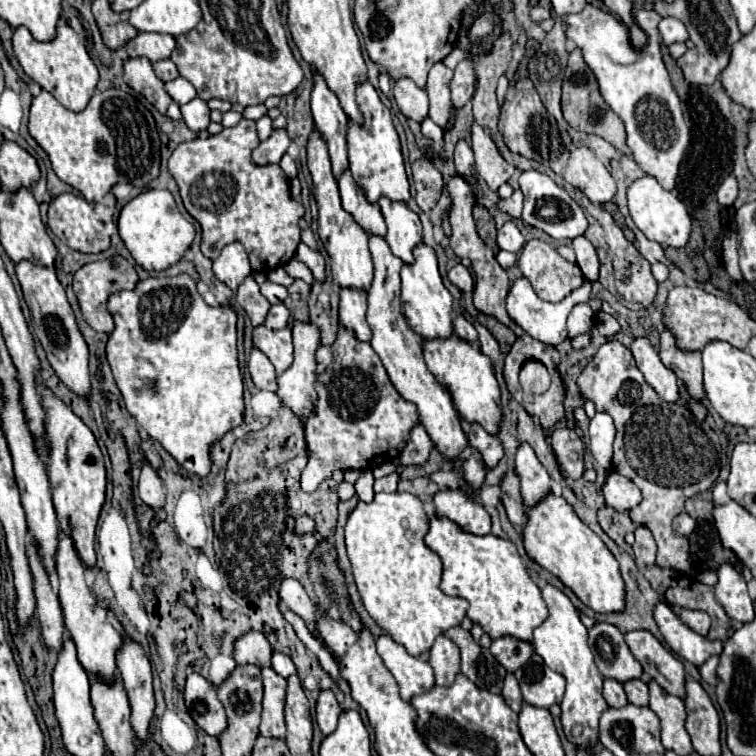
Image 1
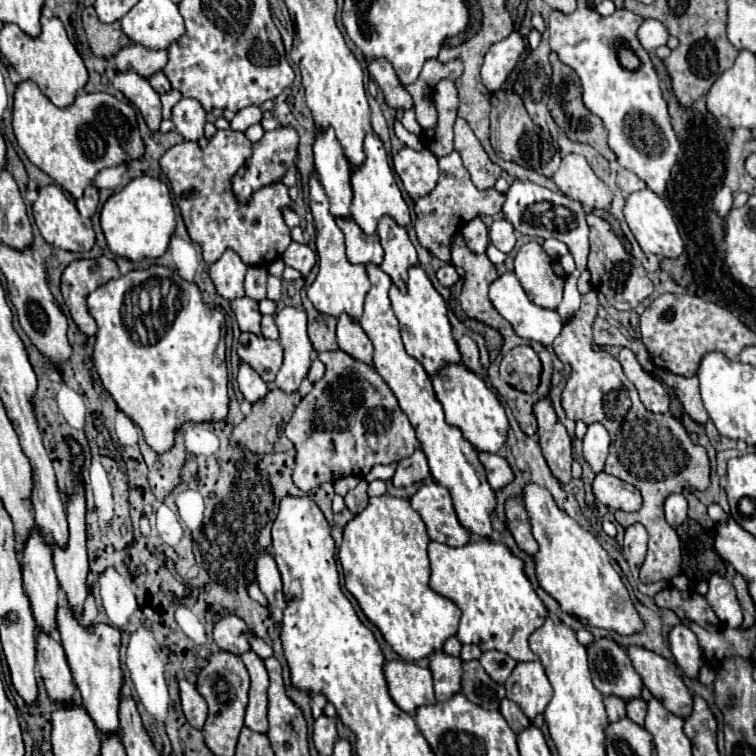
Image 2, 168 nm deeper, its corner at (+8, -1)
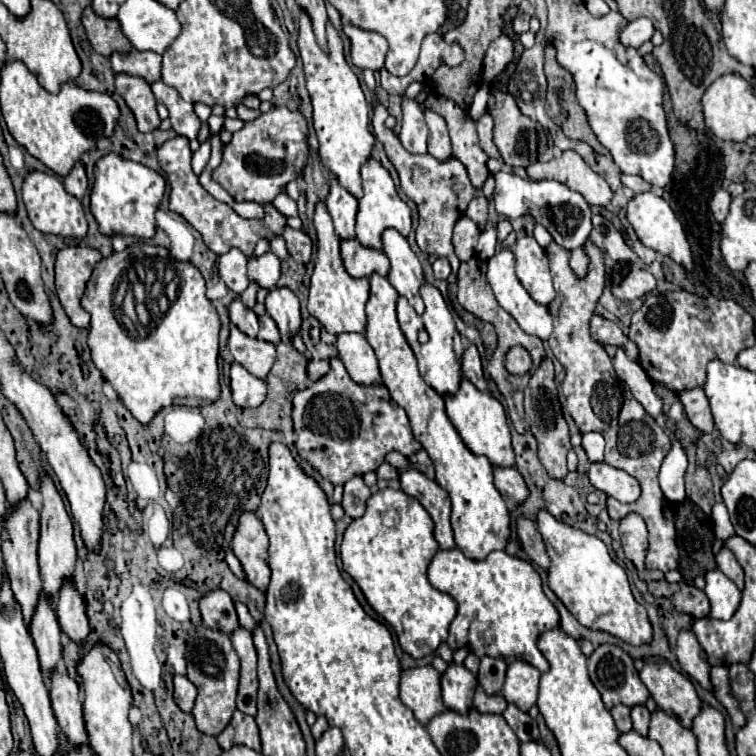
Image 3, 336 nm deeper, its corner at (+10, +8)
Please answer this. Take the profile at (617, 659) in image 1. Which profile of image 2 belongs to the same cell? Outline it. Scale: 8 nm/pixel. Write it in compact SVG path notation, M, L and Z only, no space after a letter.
M594 639L594 643L588 645L588 661L594 687L602 695L618 695L624 701L640 695L642 679L626 651L612 639Z

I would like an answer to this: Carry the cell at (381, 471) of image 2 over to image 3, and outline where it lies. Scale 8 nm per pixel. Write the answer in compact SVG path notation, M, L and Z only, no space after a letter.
M392 451L386 456L386 462L398 470L400 478L400 488L408 494L414 496L432 516L436 528L434 536L440 544L442 550L452 550L454 536L452 536L452 526L450 526L450 498L448 492L442 490L434 480L426 478L420 470L412 468L407 457L400 452Z

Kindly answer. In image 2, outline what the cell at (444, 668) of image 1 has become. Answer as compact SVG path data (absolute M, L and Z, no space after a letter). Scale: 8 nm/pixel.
M436 649L430 655L430 671L434 675L434 691L436 701L450 699L454 691L460 691L460 679L462 679L462 661L444 653L442 649Z

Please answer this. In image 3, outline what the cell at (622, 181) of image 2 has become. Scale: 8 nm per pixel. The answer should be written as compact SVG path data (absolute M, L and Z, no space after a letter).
M622 174L622 184L624 186L628 186L634 194L640 194L640 192L648 192L648 190L652 190L652 186L648 184L648 182L644 182L644 178L640 178L640 176L624 176Z

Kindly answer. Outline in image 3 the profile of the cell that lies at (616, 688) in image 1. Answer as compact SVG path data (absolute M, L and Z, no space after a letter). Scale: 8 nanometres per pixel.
M614 706L610 710L610 714L614 716L614 722L616 722L616 728L626 734L632 730L632 720L630 720L630 708L628 706Z

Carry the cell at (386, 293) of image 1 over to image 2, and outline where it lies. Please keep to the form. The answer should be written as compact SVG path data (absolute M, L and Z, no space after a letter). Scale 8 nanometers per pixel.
M368 263L366 271L368 271L372 287L366 295L360 325L374 345L374 369L380 373L380 377L386 381L386 385L396 395L402 411L410 417L410 423L416 429L416 437L420 441L420 447L422 447L424 455L428 457L428 465L430 465L430 473L432 473L434 481L444 485L454 499L454 509L458 515L458 521L466 529L470 529L472 533L486 537L492 531L490 515L494 513L496 501L494 501L494 491L486 481L486 471L484 471L482 463L478 461L478 453L462 437L462 431L458 431L458 427L452 427L446 423L442 405L436 399L436 393L432 389L432 381L430 381L428 373L424 371L420 361L416 361L414 357L410 357L406 353L406 349L402 345L398 319L392 311L392 303L388 297L388 289L392 285L390 275L384 273L374 263Z

